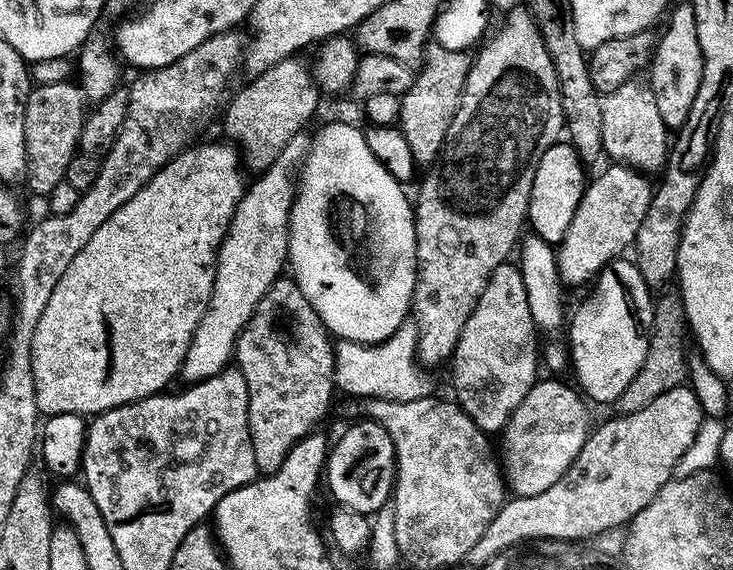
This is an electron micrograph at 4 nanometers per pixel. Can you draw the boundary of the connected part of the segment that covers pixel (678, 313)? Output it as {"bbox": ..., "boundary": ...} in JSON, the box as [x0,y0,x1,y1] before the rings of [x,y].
{"bbox":[614,291,688,413],"boundary":[[[665,291],[657,297],[654,307],[654,316],[649,349],[646,350],[645,361],[634,375],[633,381],[622,391],[614,403],[617,413],[637,412],[642,406],[650,406],[658,394],[666,394],[666,390],[679,388],[687,379],[687,357],[685,350],[686,338],[688,339],[687,316],[684,312],[684,303],[677,291]]]}

